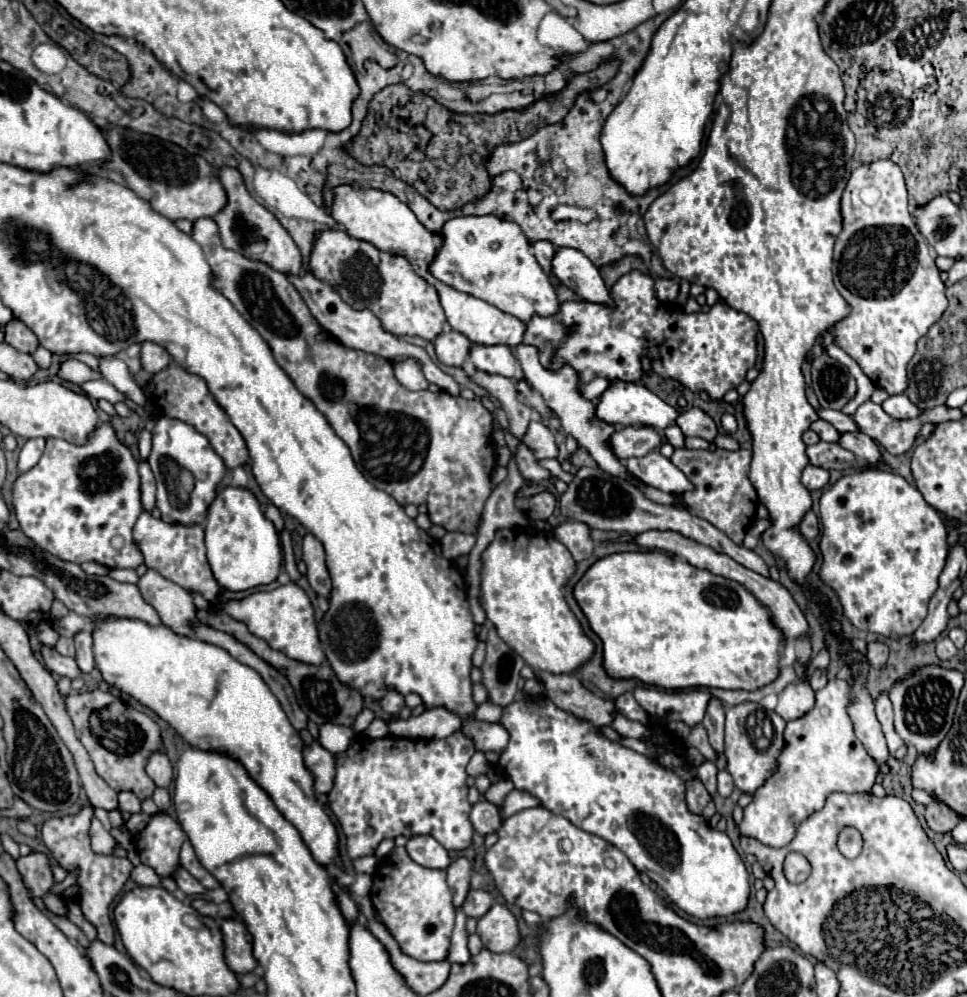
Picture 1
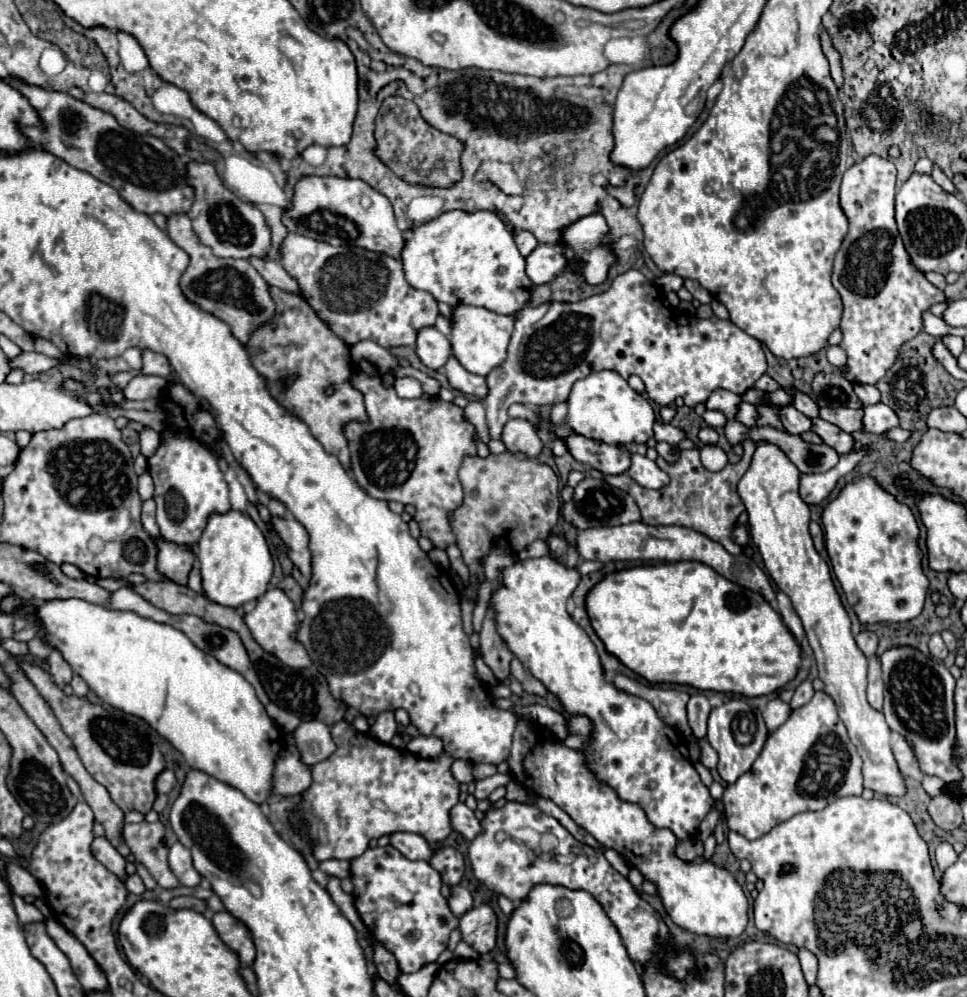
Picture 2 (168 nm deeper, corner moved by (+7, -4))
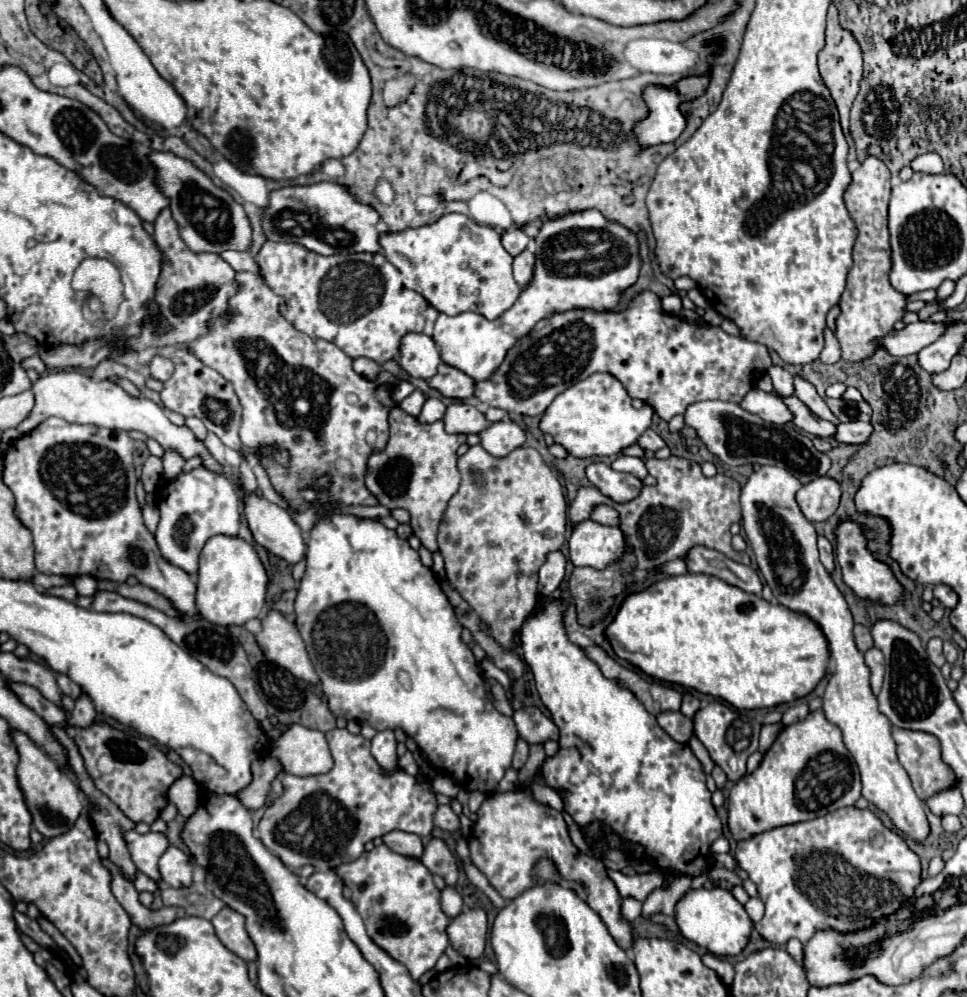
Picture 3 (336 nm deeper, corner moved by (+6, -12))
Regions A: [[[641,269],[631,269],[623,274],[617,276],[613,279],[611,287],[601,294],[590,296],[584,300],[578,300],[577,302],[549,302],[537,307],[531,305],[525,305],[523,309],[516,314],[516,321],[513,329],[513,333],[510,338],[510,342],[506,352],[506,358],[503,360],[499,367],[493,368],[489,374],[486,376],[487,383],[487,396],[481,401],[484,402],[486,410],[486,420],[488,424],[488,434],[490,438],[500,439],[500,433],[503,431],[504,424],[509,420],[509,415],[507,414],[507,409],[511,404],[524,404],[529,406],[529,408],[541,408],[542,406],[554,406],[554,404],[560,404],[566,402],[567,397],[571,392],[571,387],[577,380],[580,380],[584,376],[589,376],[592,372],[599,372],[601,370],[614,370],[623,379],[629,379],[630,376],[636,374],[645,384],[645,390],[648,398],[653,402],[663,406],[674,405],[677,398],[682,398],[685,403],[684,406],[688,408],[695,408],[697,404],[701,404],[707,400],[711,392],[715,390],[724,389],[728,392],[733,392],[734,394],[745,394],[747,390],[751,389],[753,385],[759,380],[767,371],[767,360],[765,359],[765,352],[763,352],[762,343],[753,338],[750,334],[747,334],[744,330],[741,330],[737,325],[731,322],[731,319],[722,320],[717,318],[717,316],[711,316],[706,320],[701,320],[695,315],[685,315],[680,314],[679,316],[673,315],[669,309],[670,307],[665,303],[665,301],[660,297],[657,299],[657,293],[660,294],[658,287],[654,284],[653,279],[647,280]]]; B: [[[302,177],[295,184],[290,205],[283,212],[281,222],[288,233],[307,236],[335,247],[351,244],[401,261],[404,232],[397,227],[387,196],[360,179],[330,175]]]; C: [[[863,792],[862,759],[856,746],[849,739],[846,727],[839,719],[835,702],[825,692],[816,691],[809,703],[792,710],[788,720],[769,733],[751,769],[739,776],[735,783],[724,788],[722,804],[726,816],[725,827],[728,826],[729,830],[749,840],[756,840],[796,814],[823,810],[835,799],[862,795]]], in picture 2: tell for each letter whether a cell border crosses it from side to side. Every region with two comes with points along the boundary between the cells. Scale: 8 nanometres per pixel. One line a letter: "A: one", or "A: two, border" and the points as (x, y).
A: one
B: one
C: one

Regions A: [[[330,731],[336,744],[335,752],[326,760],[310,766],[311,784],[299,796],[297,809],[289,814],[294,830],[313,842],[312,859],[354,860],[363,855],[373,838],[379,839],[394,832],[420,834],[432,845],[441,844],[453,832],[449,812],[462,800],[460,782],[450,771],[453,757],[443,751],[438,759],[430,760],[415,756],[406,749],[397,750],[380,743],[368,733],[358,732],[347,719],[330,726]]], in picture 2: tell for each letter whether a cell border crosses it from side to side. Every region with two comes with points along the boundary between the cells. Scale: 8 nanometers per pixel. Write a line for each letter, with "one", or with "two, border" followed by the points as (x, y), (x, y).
A: one

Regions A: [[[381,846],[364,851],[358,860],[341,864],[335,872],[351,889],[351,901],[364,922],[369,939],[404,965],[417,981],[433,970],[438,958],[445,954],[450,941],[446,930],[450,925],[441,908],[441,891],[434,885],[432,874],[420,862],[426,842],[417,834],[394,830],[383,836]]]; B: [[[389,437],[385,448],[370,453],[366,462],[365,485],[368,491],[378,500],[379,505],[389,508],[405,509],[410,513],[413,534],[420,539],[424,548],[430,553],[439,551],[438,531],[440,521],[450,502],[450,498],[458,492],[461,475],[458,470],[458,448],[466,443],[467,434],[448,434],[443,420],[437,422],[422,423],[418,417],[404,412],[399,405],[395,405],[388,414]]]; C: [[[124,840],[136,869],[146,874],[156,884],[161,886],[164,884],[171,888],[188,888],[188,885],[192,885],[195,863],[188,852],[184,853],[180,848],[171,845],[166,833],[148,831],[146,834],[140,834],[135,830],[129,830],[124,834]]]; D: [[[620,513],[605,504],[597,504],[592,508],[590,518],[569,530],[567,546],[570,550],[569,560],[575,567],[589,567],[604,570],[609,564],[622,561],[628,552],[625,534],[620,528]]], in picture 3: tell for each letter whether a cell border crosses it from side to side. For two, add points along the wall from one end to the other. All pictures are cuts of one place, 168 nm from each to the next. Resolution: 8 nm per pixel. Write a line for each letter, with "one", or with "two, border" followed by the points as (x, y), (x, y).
A: two, border (383, 844), (401, 855), (419, 859)
B: one
C: two, border (170, 844), (158, 860), (160, 879), (163, 883)
D: two, border (589, 519), (604, 525), (619, 527)

